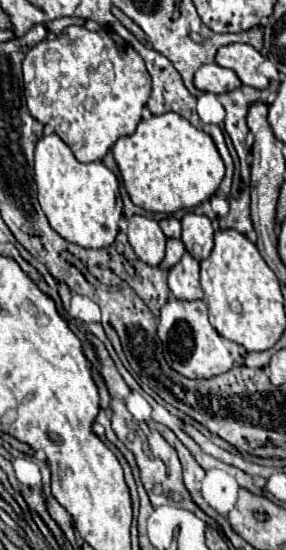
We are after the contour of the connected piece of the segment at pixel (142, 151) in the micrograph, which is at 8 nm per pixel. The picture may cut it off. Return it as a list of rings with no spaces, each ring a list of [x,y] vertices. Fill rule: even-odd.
[[[175,112],[141,120],[135,134],[115,142],[113,156],[133,204],[147,212],[173,214],[181,208],[199,206],[215,194],[225,176],[223,160],[211,136]]]

